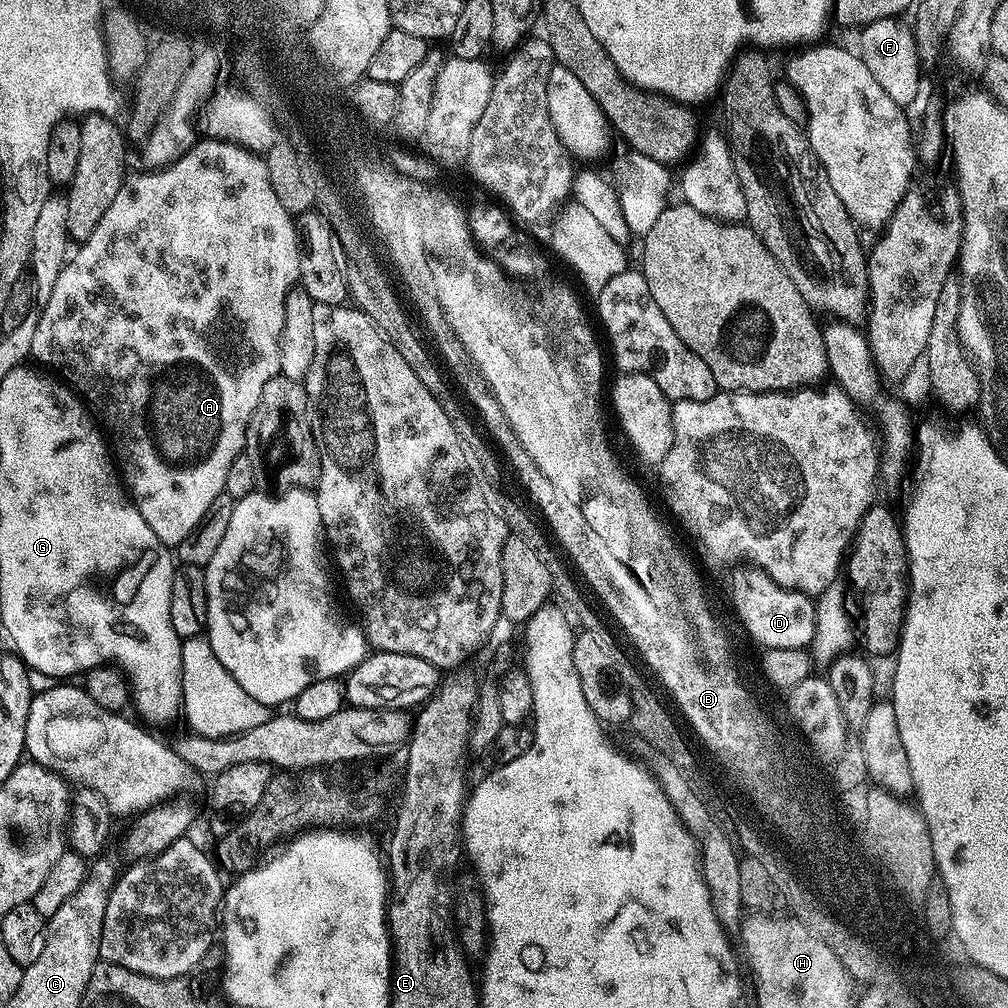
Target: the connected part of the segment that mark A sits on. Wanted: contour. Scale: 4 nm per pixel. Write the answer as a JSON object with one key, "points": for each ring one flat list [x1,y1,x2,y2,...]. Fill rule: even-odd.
{"points":[[200,138,188,152,167,167,140,170,137,176,129,175,114,202,110,202,106,214,102,214,102,222,94,226,94,234,90,234,90,238,83,240,77,248,80,249,71,253,68,263,58,274,50,298,43,301,44,309,39,309,31,359,63,377,91,405,110,437,110,448,126,491,142,518,146,518,146,526,158,534,163,544,178,545,182,538,196,529,198,522,202,522,206,510,210,510,210,502,224,495,230,465,249,443,252,415,258,406,258,398,262,398,262,388,270,378,280,375,280,335,286,312,285,298,300,278,302,241,296,231,293,213,278,202,278,194,274,194,270,182,268,162,263,155,228,140]]}

